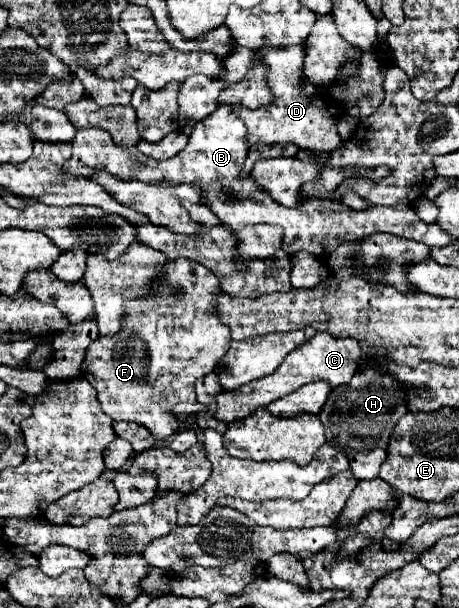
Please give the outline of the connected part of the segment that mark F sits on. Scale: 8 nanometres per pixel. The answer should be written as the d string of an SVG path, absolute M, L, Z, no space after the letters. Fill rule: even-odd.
M168 261L166 275L164 279L154 283L154 291L160 295L126 301L124 329L120 333L112 337L98 337L90 343L86 359L82 363L82 377L96 387L98 401L104 413L108 413L112 419L136 421L148 427L156 441L168 441L190 419L190 415L172 415L174 405L180 401L196 401L194 383L214 371L218 361L226 355L230 345L230 329L218 319L216 295L220 293L220 287L216 275L212 275L210 269L204 269L194 261ZM170 289L178 289L182 291L182 295L170 297Z

